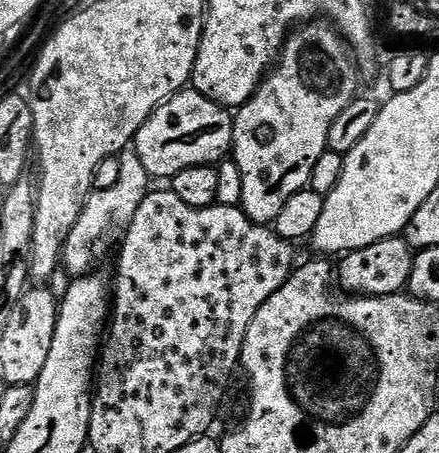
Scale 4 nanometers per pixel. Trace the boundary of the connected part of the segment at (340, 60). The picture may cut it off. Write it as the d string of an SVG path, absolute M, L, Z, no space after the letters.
M312 20L306 24L300 25L283 43L283 49L267 77L263 79L263 83L255 90L255 95L244 104L238 107L237 113L234 115L235 131L233 132L233 161L237 164L237 168L241 168L241 208L247 213L248 218L256 224L273 224L277 220L277 215L281 213L281 208L285 208L285 203L289 201L289 196L293 196L297 192L308 189L311 185L311 177L313 176L313 168L317 164L317 160L321 160L321 156L328 150L327 141L329 140L329 128L333 128L333 120L337 120L337 116L341 116L341 112L345 112L345 108L349 108L349 104L354 98L360 97L359 90L359 66L355 63L352 47L346 38L339 33L338 29L330 21Z

